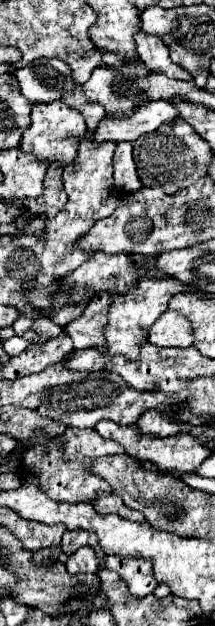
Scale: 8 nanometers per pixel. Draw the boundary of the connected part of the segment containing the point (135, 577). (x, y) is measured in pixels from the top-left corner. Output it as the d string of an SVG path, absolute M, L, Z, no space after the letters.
M107 557L105 567L109 571L119 573L121 579L125 579L129 593L135 597L145 597L149 595L157 581L151 575L151 563L145 559L123 559L123 557Z

